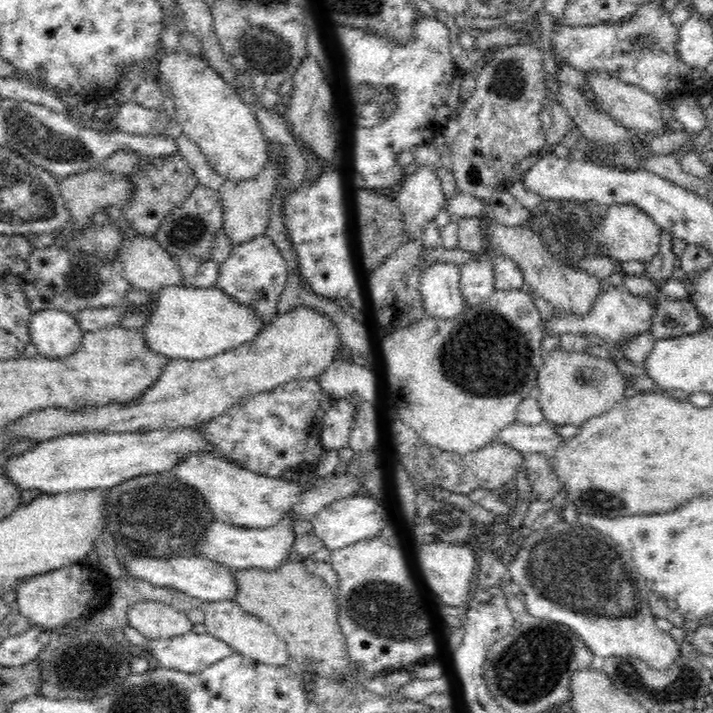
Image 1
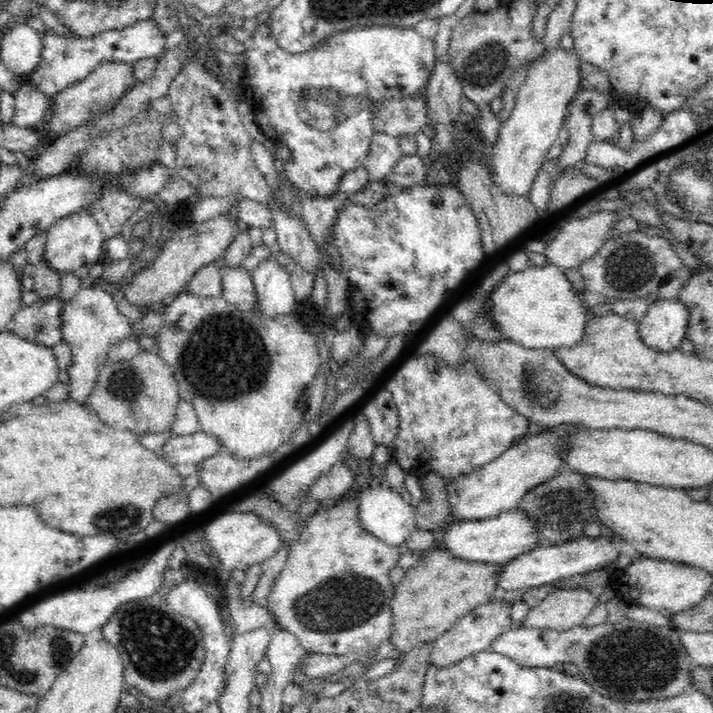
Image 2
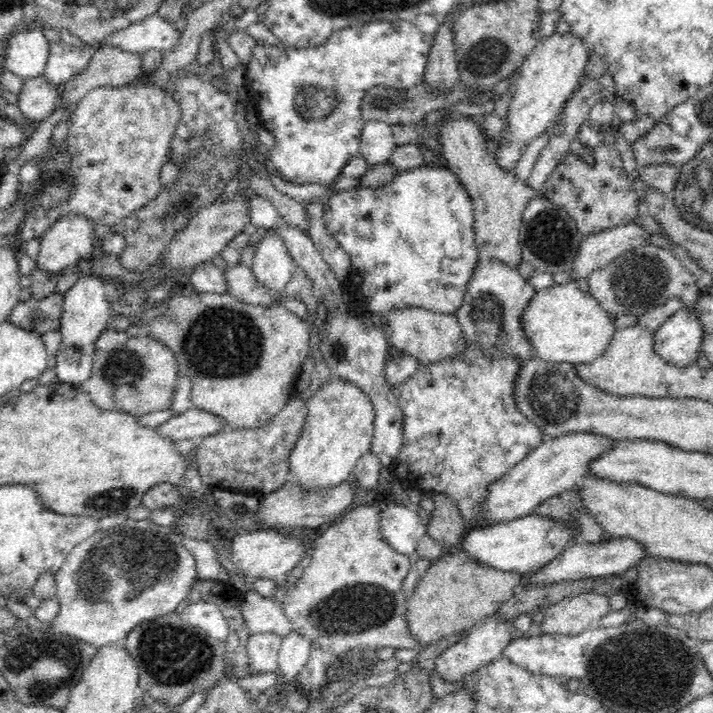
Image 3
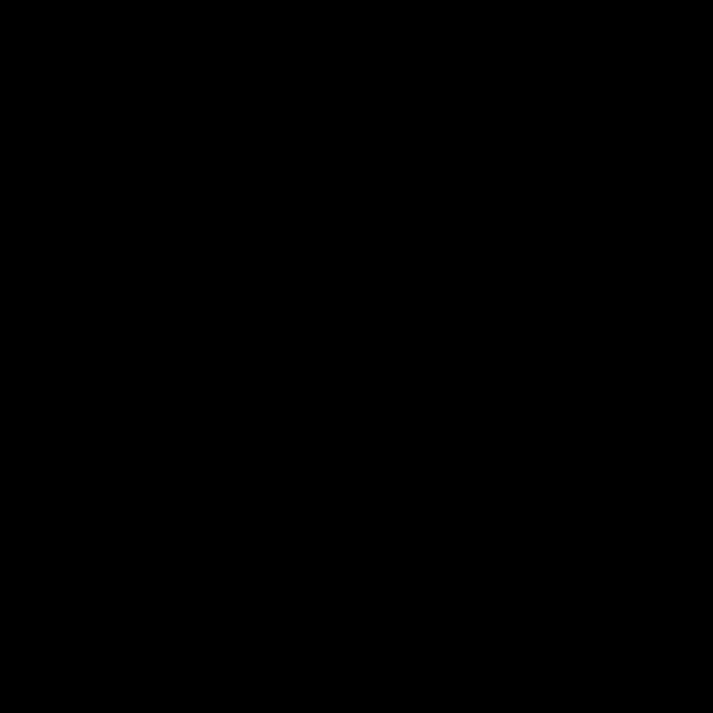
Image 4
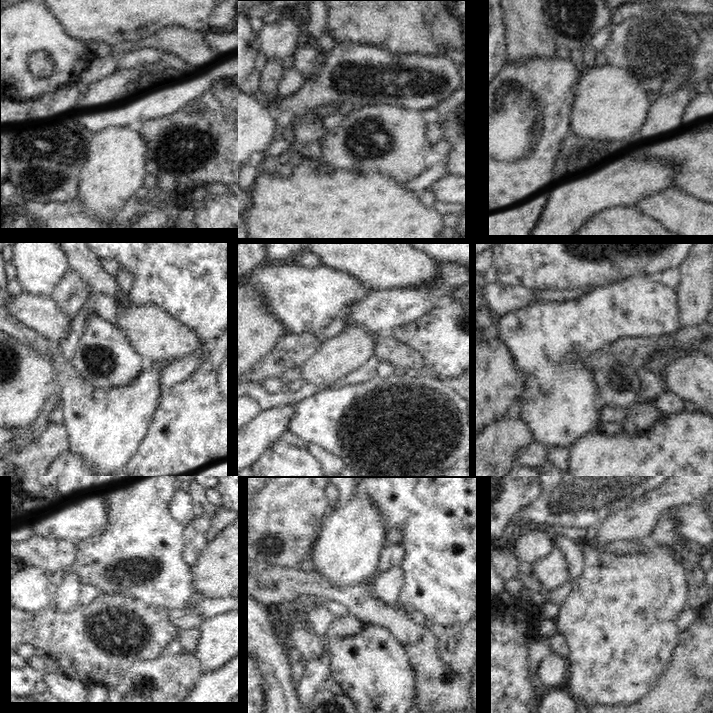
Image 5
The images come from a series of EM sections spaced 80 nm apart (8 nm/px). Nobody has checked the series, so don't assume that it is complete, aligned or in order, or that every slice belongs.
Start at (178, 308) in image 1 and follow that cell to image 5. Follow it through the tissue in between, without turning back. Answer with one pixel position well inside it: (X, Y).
(609, 104)

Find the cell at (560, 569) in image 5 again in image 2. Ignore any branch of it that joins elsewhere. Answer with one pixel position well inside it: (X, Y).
(31, 106)

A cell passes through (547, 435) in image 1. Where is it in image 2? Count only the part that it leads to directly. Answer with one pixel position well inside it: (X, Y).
(189, 449)

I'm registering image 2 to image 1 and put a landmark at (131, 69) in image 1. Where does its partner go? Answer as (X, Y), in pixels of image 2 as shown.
(596, 78)

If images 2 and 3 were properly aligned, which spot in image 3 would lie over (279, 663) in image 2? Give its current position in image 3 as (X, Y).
(286, 673)

